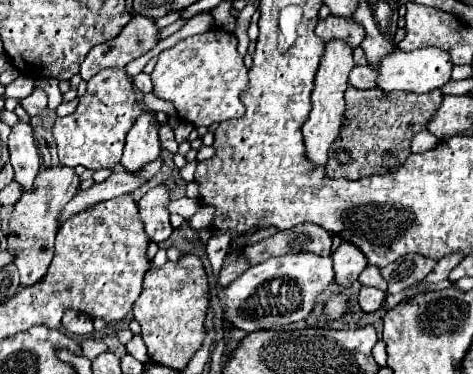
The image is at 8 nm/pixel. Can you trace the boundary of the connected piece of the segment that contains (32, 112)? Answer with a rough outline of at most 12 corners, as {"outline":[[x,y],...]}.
{"outline":[[35,89],[21,105],[29,117],[47,107],[45,91]]}

